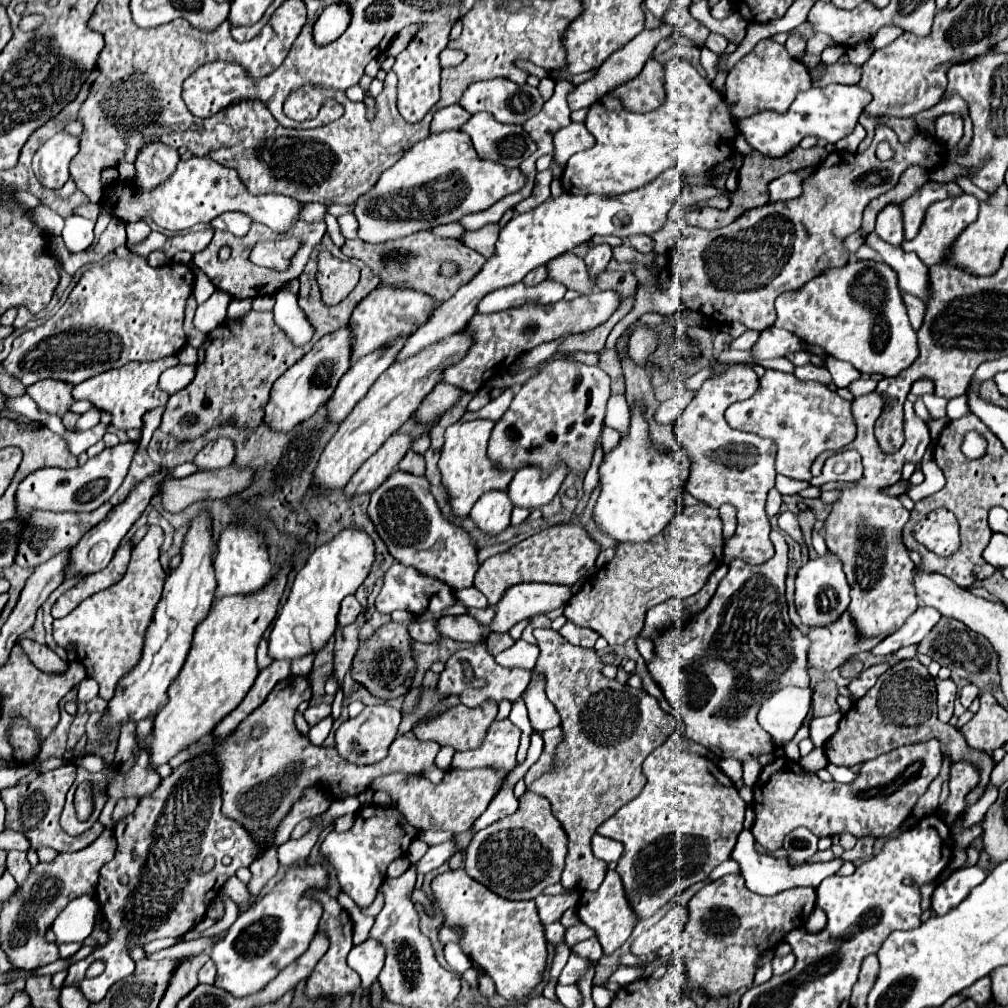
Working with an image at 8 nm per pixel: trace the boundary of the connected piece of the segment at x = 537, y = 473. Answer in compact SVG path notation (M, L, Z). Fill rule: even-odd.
M556 463L548 475L542 475L542 469L538 465L526 465L522 467L510 487L510 499L514 503L514 507L524 507L524 509L538 509L546 503L552 501L552 497L558 493L562 481L568 475L568 467L564 463Z

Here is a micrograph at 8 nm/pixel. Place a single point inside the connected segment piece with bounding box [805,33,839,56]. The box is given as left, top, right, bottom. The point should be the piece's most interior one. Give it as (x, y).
(815, 45)

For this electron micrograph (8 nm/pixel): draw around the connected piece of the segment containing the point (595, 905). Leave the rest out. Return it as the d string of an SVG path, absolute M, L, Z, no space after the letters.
M608 871L606 879L602 881L602 885L596 891L584 891L580 895L580 903L576 909L578 909L578 919L582 923L586 923L586 927L594 929L594 933L604 949L604 955L612 955L618 947L622 947L622 943L630 937L632 929L638 923L636 913L632 911L626 895L624 895L622 879L616 871Z

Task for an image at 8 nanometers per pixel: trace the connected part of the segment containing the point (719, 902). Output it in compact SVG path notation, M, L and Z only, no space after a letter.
M724 875L708 885L704 885L688 903L690 919L682 933L682 949L684 949L684 965L688 969L688 983L704 989L706 995L728 995L742 987L750 988L756 973L756 961L760 953L780 943L782 935L806 923L808 915L816 905L816 893L812 887L798 887L782 891L774 897L752 895L744 887L744 879L740 875Z

